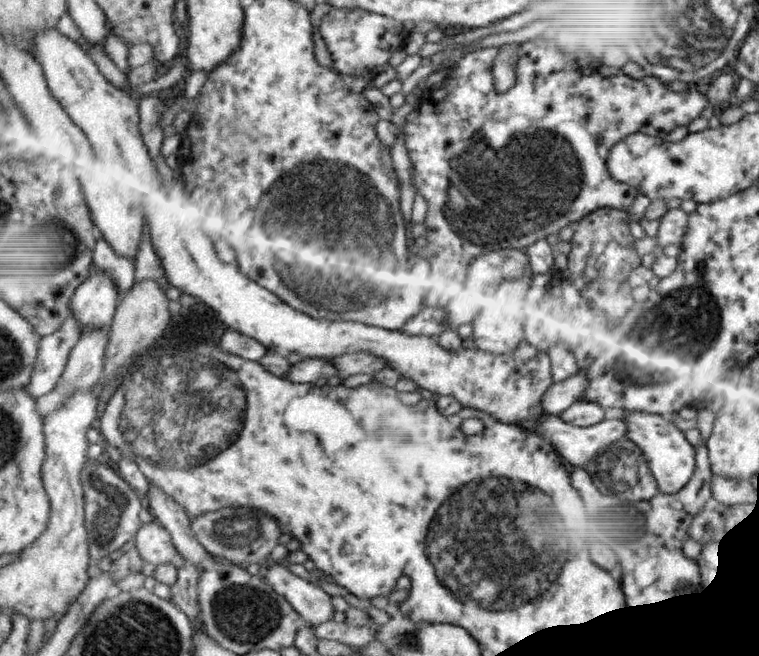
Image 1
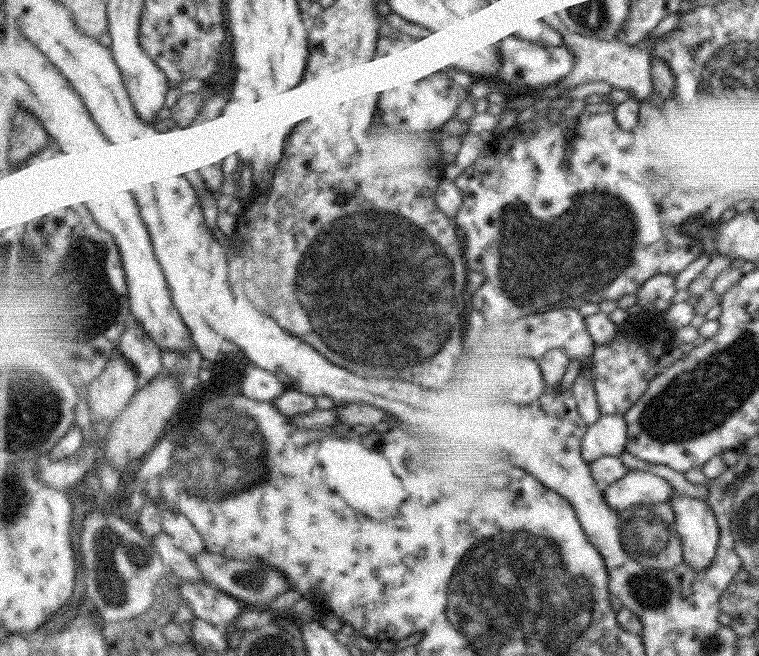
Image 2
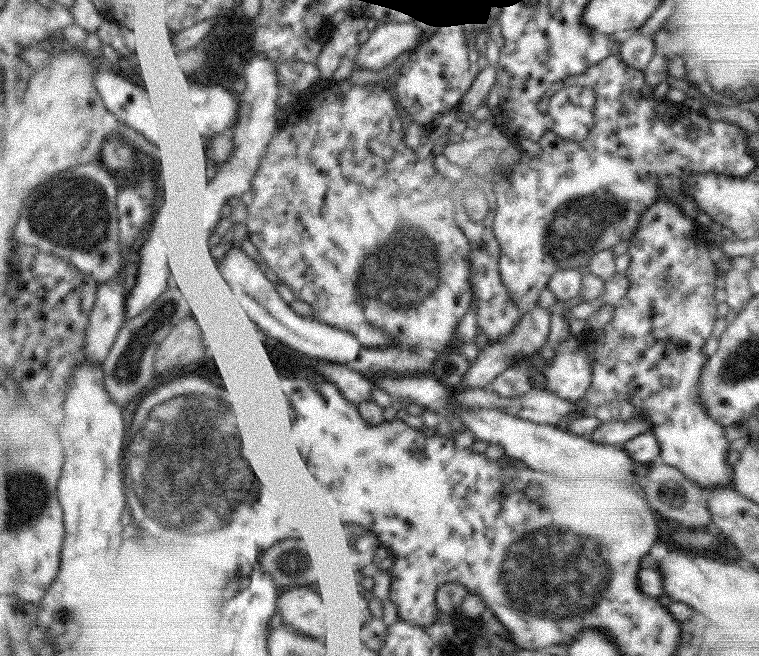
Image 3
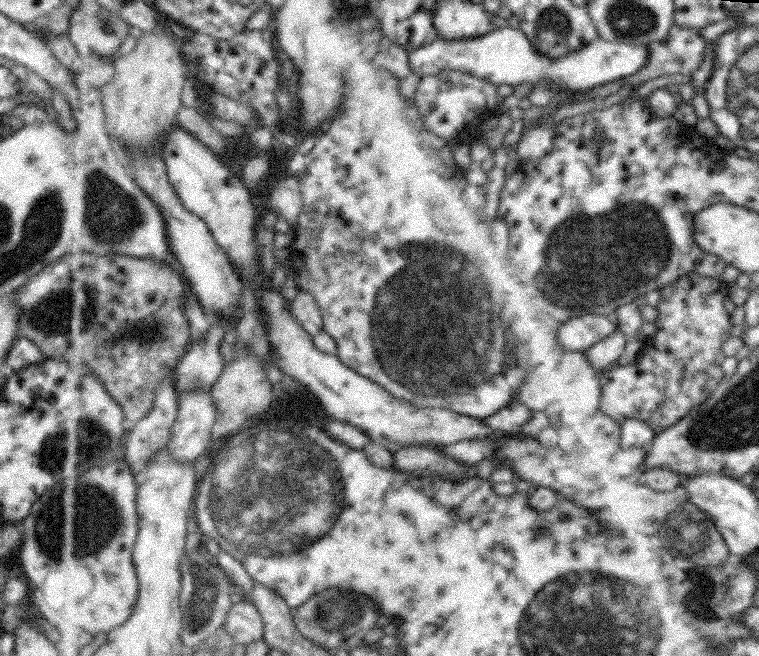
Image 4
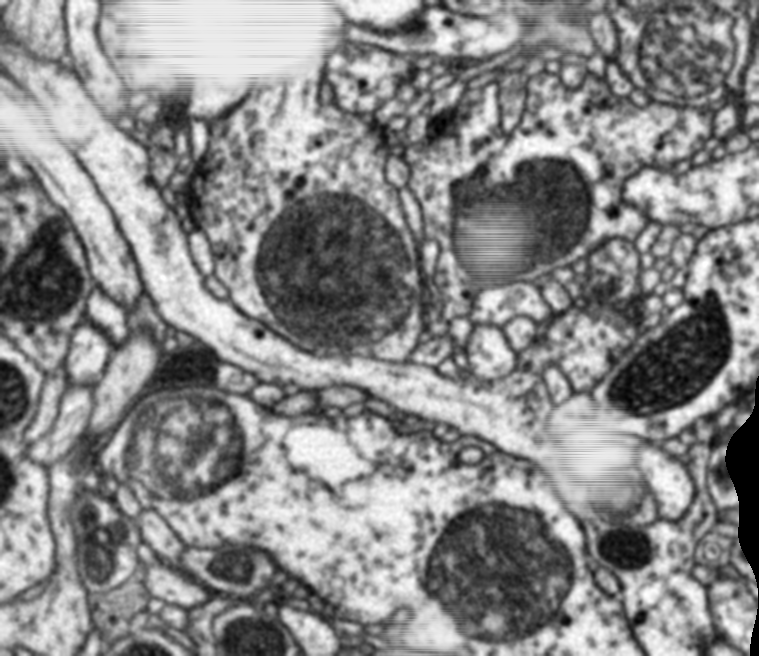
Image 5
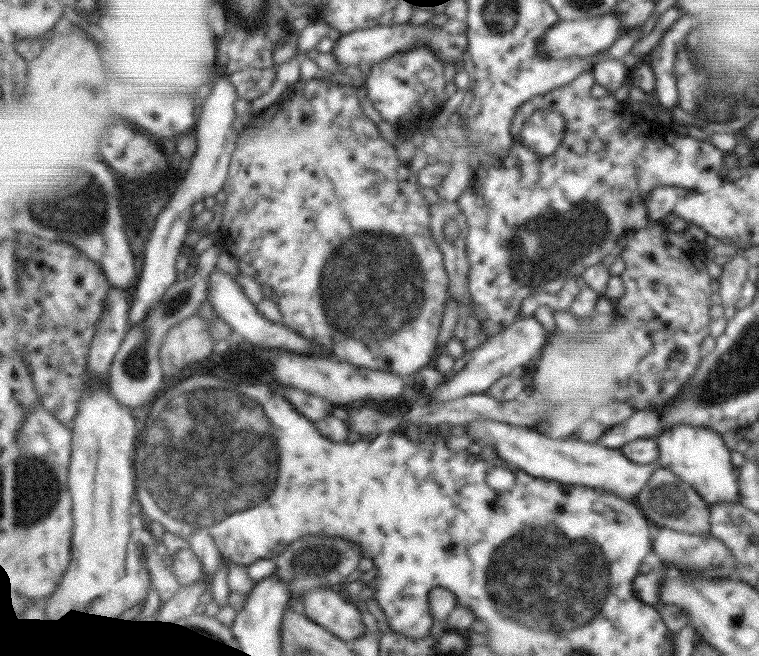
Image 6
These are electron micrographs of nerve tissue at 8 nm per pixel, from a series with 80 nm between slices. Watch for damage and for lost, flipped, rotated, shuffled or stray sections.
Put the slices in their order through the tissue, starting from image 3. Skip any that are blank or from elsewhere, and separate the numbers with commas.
3, 6, 4, 1, 5, 2

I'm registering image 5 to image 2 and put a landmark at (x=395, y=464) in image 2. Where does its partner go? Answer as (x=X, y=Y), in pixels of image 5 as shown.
(x=364, y=443)

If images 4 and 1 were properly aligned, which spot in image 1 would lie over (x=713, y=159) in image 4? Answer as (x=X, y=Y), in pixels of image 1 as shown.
(x=620, y=90)

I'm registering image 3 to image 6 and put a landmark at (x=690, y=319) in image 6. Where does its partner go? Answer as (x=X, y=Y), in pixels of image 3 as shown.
(x=695, y=312)

